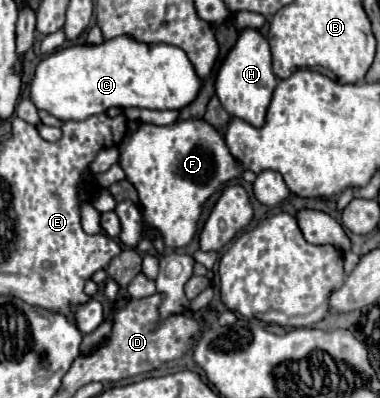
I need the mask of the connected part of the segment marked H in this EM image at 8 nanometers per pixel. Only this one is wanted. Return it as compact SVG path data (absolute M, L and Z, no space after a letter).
M254 29L240 33L236 47L228 53L216 75L216 91L222 107L230 117L238 117L252 127L262 127L278 77L272 73L268 41Z

